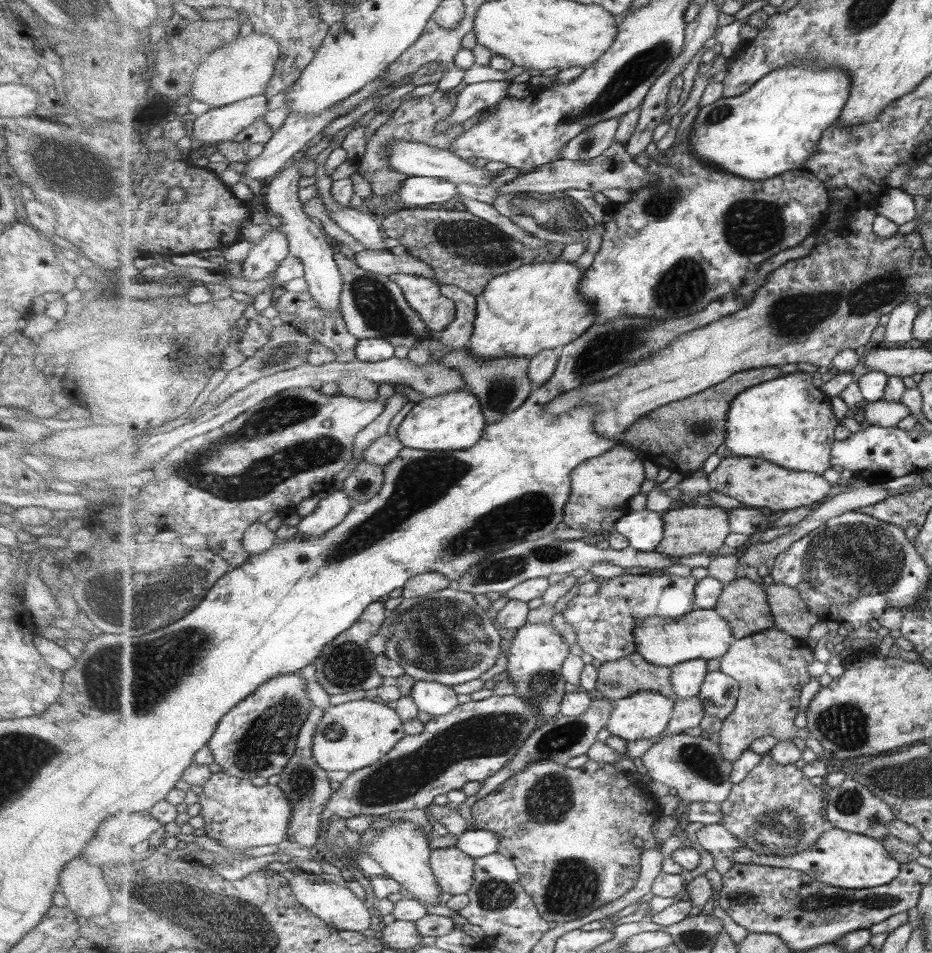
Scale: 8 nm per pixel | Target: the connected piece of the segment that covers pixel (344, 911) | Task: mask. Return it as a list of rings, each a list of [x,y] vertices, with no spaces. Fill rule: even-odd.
[[[305,871],[295,874],[289,881],[296,899],[310,911],[319,915],[327,922],[327,925],[333,925],[344,931],[350,930],[361,933],[365,932],[367,928],[373,928],[376,924],[373,913],[365,906],[365,901],[359,898],[349,887],[325,881],[319,875]]]

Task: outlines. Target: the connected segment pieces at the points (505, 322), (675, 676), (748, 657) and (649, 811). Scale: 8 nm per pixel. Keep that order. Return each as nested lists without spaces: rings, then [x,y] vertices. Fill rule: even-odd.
[[[558,258],[551,262],[542,262],[541,264],[526,264],[517,270],[506,272],[497,278],[494,278],[488,285],[485,291],[478,296],[477,316],[474,322],[475,330],[473,330],[472,337],[470,338],[469,353],[475,355],[475,357],[481,357],[481,359],[499,359],[499,357],[505,356],[517,356],[525,359],[531,359],[539,355],[543,351],[547,351],[547,348],[557,348],[567,346],[574,340],[577,340],[582,334],[585,334],[597,320],[596,310],[589,304],[580,293],[578,289],[580,287],[581,279],[583,278],[584,270],[577,267],[574,262],[563,262]]]
[[[707,659],[690,660],[673,667],[671,684],[675,688],[676,700],[700,697],[709,668]]]
[[[769,628],[752,636],[736,639],[720,661],[721,672],[735,677],[741,692],[735,710],[723,721],[719,742],[724,757],[734,763],[762,736],[775,736],[780,741],[813,736],[808,727],[795,726],[799,712],[799,696],[803,686],[811,680],[809,668],[816,656],[806,639],[790,636],[779,628]]]
[[[552,760],[531,761],[522,771],[514,774],[504,783],[501,783],[493,792],[479,799],[472,807],[472,815],[477,822],[477,829],[493,832],[500,839],[499,853],[514,860],[520,870],[520,880],[527,892],[534,898],[535,904],[542,912],[543,918],[555,923],[569,922],[591,914],[597,908],[609,904],[627,892],[633,890],[642,875],[642,854],[645,848],[658,846],[659,840],[655,838],[654,824],[663,815],[659,805],[659,799],[648,788],[643,788],[640,783],[629,779],[629,773],[623,771],[620,766],[588,760],[582,767],[569,768],[564,764]],[[632,838],[641,838],[644,846],[637,847],[631,843]]]

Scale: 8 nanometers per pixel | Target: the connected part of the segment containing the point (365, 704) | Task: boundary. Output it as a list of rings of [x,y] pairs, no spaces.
[[[365,699],[353,700],[331,705],[324,711],[312,751],[321,768],[354,773],[380,761],[407,735],[404,720],[401,720],[394,706]]]

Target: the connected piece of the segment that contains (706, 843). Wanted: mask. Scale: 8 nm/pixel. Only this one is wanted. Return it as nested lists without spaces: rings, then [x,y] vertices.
[[[722,823],[702,827],[695,832],[694,842],[713,856],[713,866],[722,876],[734,867],[735,862],[730,859],[730,856],[735,849],[747,847],[740,840],[735,839],[735,835],[729,832]]]

